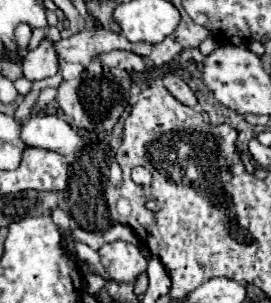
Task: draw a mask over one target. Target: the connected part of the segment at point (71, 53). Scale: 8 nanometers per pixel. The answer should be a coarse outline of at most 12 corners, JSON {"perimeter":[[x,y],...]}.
{"perimeter":[[100,28],[56,42],[64,62],[90,64],[110,50],[136,50],[122,34]]}

